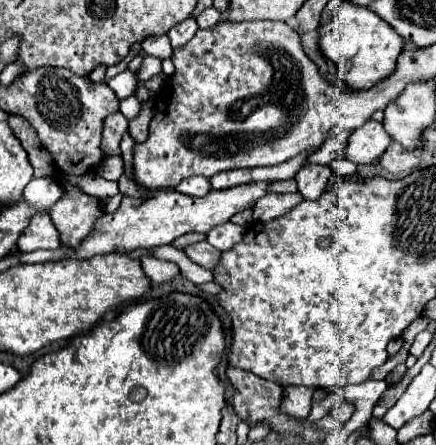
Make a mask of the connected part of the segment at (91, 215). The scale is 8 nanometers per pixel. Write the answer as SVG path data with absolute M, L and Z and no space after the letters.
M64 185L64 195L58 203L52 205L50 217L60 231L60 239L68 247L78 247L88 235L94 233L96 221L104 215L100 199L82 193L76 187Z

